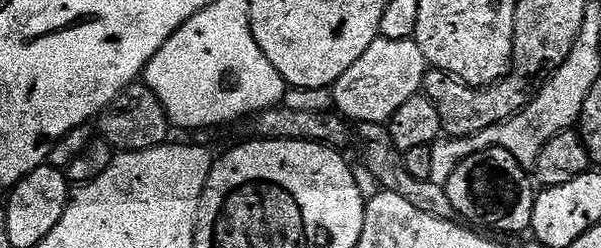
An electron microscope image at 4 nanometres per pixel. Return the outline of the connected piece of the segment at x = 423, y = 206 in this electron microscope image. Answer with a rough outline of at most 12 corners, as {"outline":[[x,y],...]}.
{"outline":[[360,122],[360,164],[384,192],[435,219],[455,207],[440,180],[415,179],[388,124]]}

